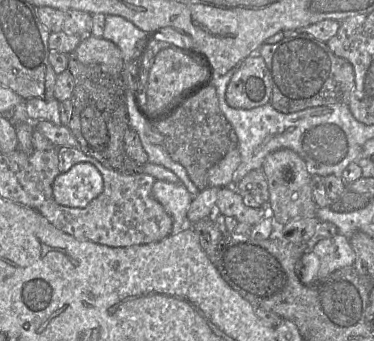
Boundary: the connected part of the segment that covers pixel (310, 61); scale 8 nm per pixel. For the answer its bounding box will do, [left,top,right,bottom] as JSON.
[257,33,355,114]

